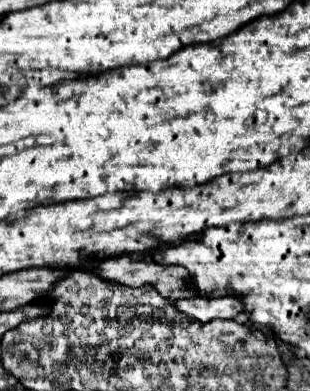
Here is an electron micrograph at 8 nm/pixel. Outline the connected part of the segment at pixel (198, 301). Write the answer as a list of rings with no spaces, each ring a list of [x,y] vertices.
[[[193,297],[193,299],[181,299],[175,301],[175,307],[181,313],[187,313],[189,317],[195,317],[197,321],[213,321],[213,319],[233,319],[237,313],[243,311],[239,299],[235,297]]]

